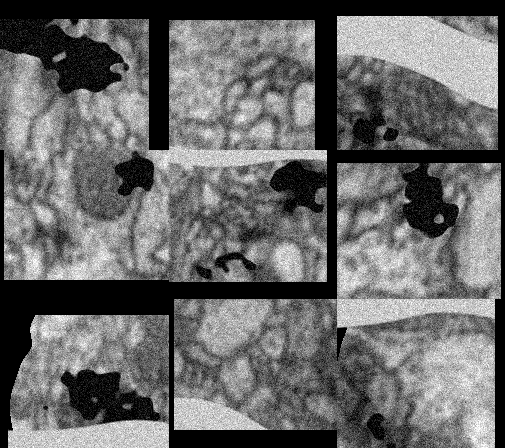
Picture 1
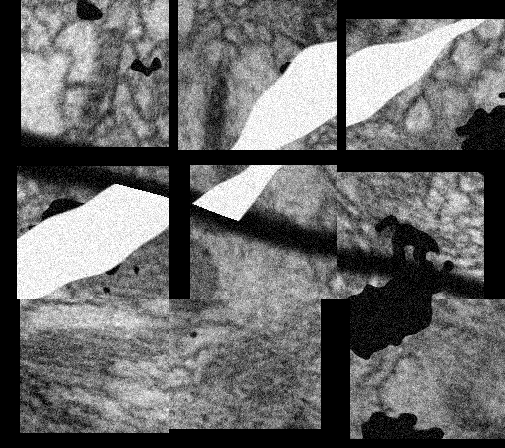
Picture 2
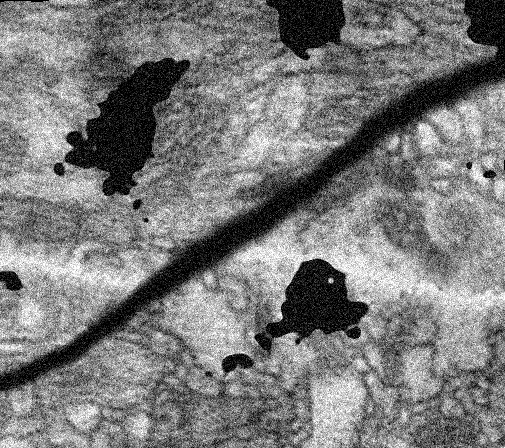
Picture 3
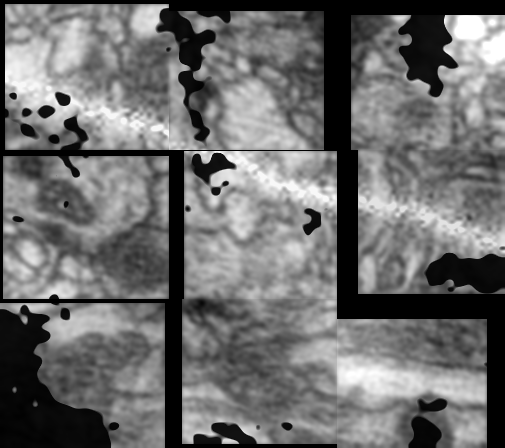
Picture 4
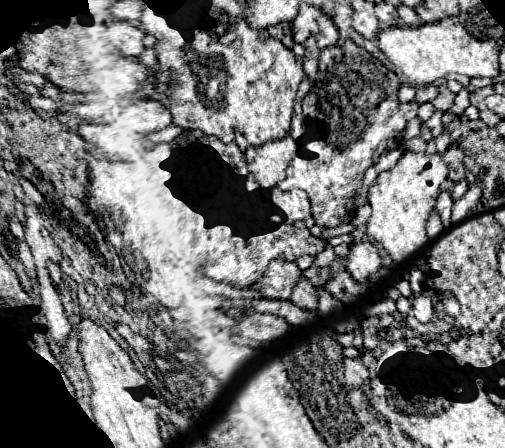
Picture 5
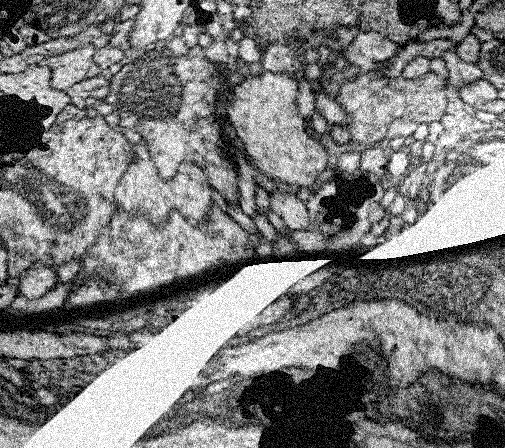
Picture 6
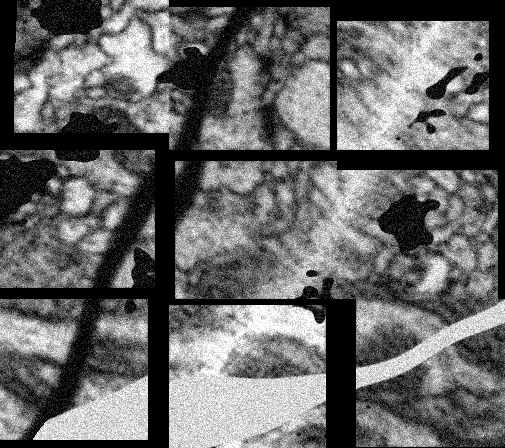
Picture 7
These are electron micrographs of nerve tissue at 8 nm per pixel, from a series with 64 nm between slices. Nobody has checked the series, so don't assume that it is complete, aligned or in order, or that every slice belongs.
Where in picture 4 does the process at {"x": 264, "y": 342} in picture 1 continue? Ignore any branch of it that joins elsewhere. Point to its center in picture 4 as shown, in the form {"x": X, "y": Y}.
{"x": 279, "y": 80}

